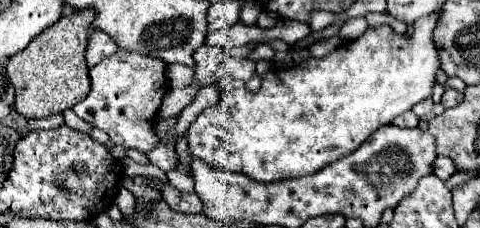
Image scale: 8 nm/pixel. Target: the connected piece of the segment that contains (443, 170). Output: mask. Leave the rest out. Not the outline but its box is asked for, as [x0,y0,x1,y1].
[433,157,457,181]

